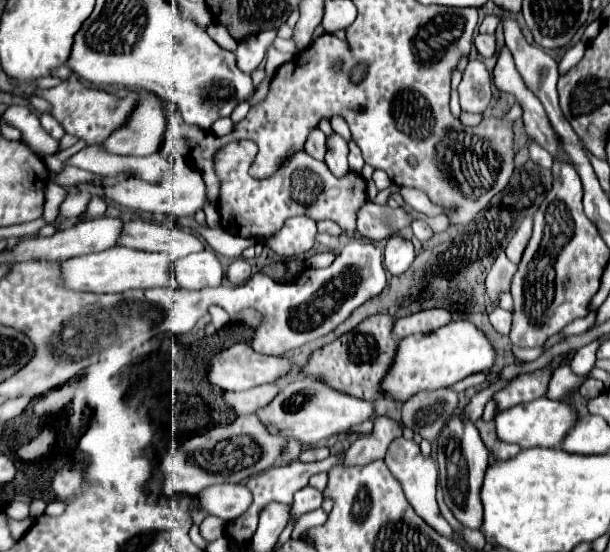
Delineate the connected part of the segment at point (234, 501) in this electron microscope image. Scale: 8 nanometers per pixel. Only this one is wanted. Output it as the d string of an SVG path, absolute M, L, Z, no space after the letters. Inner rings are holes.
M218 484L196 494L196 500L206 514L234 520L252 504L252 494L244 484Z

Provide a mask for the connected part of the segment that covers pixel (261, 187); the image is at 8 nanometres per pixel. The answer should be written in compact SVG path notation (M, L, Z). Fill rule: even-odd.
M241 140L227 144L214 154L214 170L220 180L218 214L226 232L240 238L272 238L272 234L284 226L286 218L302 214L310 216L312 220L334 220L344 232L356 230L356 210L362 206L362 202L366 202L364 178L356 174L336 178L324 162L302 150L288 158L274 176L256 180L250 176L249 168L257 152L258 147L254 142ZM224 168L228 168L228 172L224 172Z

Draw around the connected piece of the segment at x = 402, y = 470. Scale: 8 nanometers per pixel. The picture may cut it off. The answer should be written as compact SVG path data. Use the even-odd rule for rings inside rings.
M404 436L392 440L384 462L388 464L392 476L402 484L402 490L404 490L408 502L412 504L412 508L416 510L416 514L420 514L442 536L452 536L452 528L442 518L442 514L438 510L438 504L436 504L436 484L438 484L438 466L436 466L436 462L430 456L424 456L420 452L420 446L414 440L406 440Z

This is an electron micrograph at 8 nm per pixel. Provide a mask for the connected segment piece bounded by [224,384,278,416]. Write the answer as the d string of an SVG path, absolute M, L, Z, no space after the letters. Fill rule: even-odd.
M262 384L244 392L226 392L224 402L236 412L236 416L240 416L254 412L260 406L266 406L268 400L272 400L276 394L278 394L278 386Z

